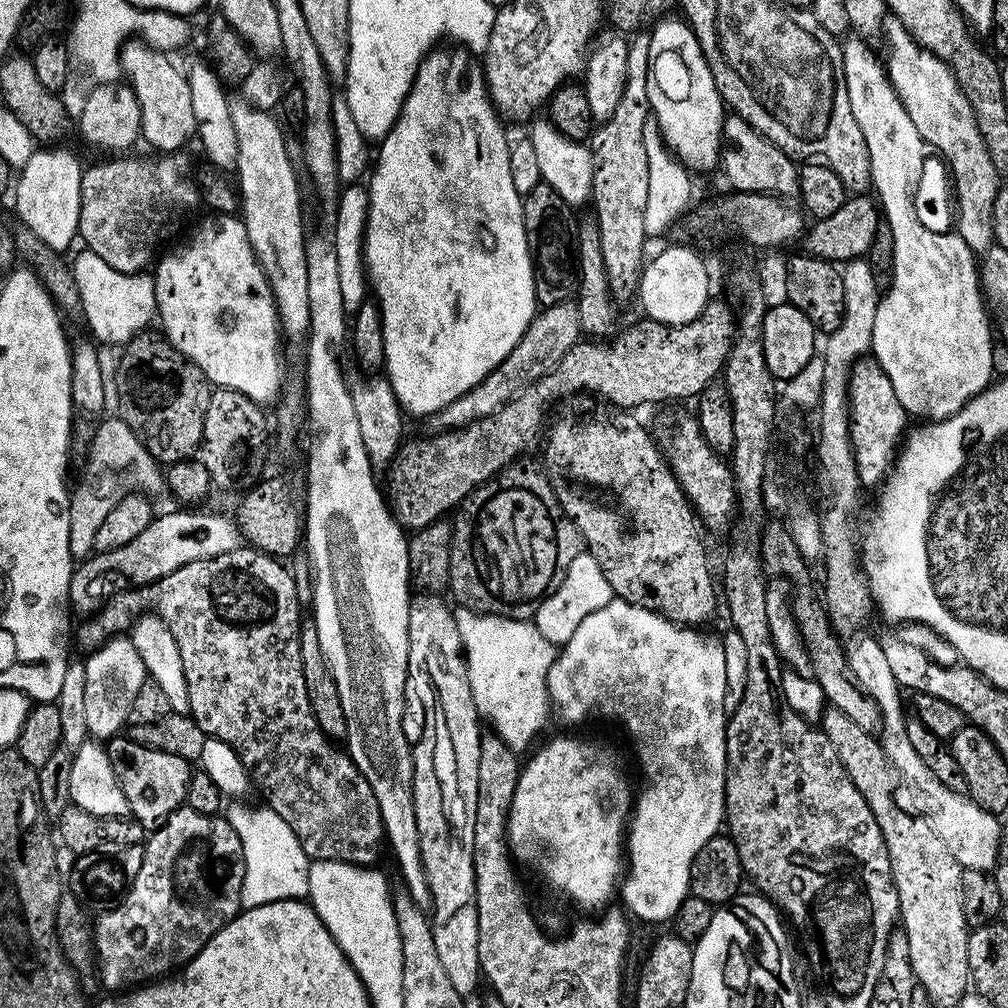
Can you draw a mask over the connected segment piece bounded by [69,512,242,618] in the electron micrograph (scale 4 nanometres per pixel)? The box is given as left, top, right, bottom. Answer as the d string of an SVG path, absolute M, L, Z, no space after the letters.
M164 512L161 516L160 513L153 515L150 526L146 526L138 538L126 542L126 546L118 546L118 550L109 552L96 552L73 567L69 590L71 611L80 618L87 618L99 613L114 594L146 588L166 578L166 574L174 574L174 570L186 566L186 562L218 558L218 554L230 554L241 544L241 525L236 525L220 512Z

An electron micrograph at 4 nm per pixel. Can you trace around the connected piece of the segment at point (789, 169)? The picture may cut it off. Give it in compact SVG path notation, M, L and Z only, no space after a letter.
M728 114L724 117L724 135L722 137L722 169L728 175L731 187L737 192L767 192L781 198L797 195L797 165L793 157L784 153L759 132L755 132L742 117Z

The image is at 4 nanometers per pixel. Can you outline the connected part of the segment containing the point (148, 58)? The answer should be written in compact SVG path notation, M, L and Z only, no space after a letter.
M139 38L125 40L124 47L120 50L120 71L133 94L138 98L138 106L142 110L140 135L143 143L148 143L149 149L160 154L177 153L188 139L196 136L196 123L194 122L194 105L190 102L190 84L183 71L176 69L176 64L171 60L167 51L154 48L151 44L144 43Z

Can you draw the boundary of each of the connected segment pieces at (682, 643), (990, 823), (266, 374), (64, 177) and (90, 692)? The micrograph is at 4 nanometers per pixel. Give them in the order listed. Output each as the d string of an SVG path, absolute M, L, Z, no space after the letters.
M614 598L602 610L594 610L594 614L582 618L582 626L559 649L548 675L548 698L555 715L557 712L568 724L580 724L591 716L616 719L624 724L629 738L636 743L636 756L648 781L634 808L634 827L626 852L627 859L632 859L632 873L624 888L623 907L633 917L636 915L652 924L675 917L678 906L682 906L690 892L687 883L681 881L692 857L711 836L721 831L726 820L726 713L723 710L726 656L716 636L704 637L700 632L703 631L673 624L656 612Z
M861 635L859 644L848 654L849 668L859 682L859 686L880 709L881 728L878 739L883 746L888 760L900 775L902 789L895 802L907 813L918 815L928 820L934 832L949 847L954 860L966 870L987 871L996 863L996 854L1000 845L1002 826L998 824L997 815L982 810L966 794L956 792L953 788L939 781L921 755L914 750L912 738L906 734L906 711L902 708L899 694L902 690L894 678L890 662L886 659L880 640L877 637Z
M208 214L208 217L192 232L192 237L185 244L177 246L173 252L168 252L164 257L161 255L155 261L154 279L156 284L156 310L158 313L158 324L165 337L175 348L188 360L193 360L206 374L206 378L217 388L229 388L240 391L246 398L252 399L256 404L267 406L280 392L284 384L284 356L280 353L280 315L276 312L276 300L272 297L272 291L268 285L266 274L262 266L256 261L254 250L250 246L250 238L246 234L246 226L243 219L236 214Z
M44 146L33 151L30 162L19 169L14 184L16 192L16 212L19 223L30 226L43 242L56 252L63 253L64 248L77 239L80 231L80 174L82 163L68 148Z
M124 634L105 640L89 656L92 657L83 661L86 726L89 737L107 742L128 724L130 706L134 706L134 698L138 698L138 690L142 690L142 682L146 679L144 663L138 658L138 650L134 650L131 639Z

